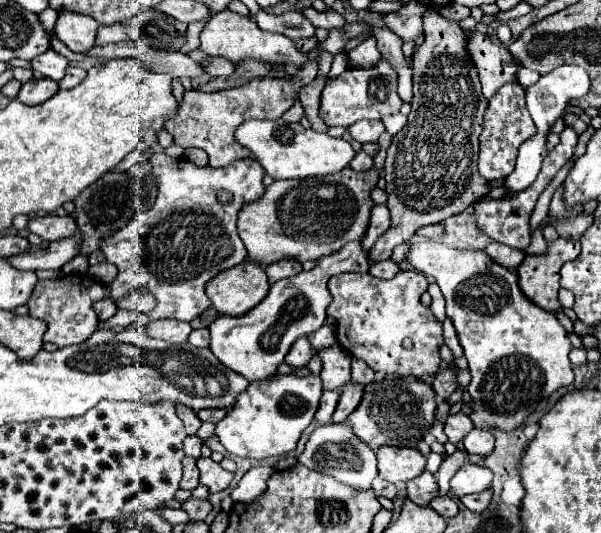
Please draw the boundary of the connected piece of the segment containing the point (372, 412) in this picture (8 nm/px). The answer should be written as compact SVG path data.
M403 377L397 381L373 381L365 385L365 395L359 407L349 415L349 427L373 449L381 445L417 447L417 443L433 425L435 407L435 391L423 379Z

